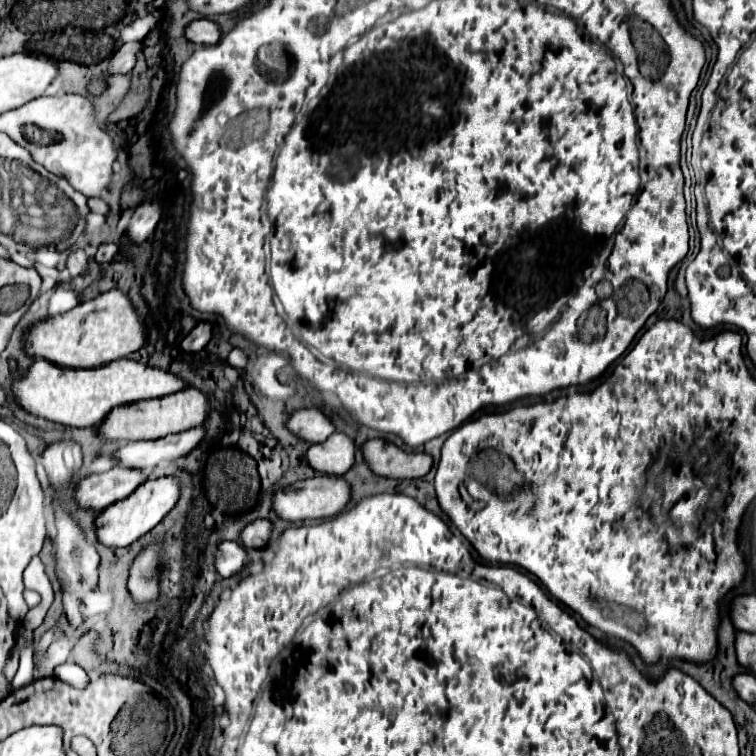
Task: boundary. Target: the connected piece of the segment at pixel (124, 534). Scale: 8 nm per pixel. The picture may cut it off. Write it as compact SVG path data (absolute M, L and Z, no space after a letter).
M160 477L160 479L144 481L132 495L128 495L128 499L120 499L108 505L94 517L98 541L112 549L128 547L130 543L146 535L154 525L158 525L164 519L164 515L176 505L178 495L180 495L180 485L178 485L178 479L174 477Z

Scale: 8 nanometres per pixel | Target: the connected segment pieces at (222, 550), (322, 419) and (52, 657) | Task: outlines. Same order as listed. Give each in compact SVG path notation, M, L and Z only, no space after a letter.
M222 541L216 549L216 573L220 577L234 577L246 565L246 551L236 541Z
M298 409L288 417L286 423L288 431L308 443L322 443L328 439L336 429L332 421L318 409Z
M61 637L61 640L53 642L48 647L42 663L40 665L34 665L34 679L52 677L54 675L54 669L66 661L72 645L74 645L74 641L68 639L68 637Z

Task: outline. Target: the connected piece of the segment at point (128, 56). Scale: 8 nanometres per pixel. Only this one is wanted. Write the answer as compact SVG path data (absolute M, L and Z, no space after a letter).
M140 41L134 43L126 43L122 47L118 47L110 59L110 67L108 73L116 75L116 73L130 73L134 63L136 63L136 53L142 49Z

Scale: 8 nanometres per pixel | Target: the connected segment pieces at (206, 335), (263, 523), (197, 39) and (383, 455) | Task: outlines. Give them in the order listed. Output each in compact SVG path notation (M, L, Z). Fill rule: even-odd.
M198 323L190 331L190 335L180 343L180 347L186 353L196 353L196 351L206 347L206 343L210 341L210 335L212 335L212 325L210 323Z
M256 519L256 521L248 523L248 525L242 529L242 533L240 533L240 543L242 543L246 549L250 549L250 547L260 549L260 547L264 547L264 545L268 543L268 539L270 539L270 529L272 529L272 525L270 525L268 519Z
M198 19L184 29L184 37L192 43L212 45L212 43L218 43L220 39L220 27L208 19Z
M370 439L362 445L366 465L376 473L390 479L418 479L432 467L432 457L426 453L406 453L384 439Z

